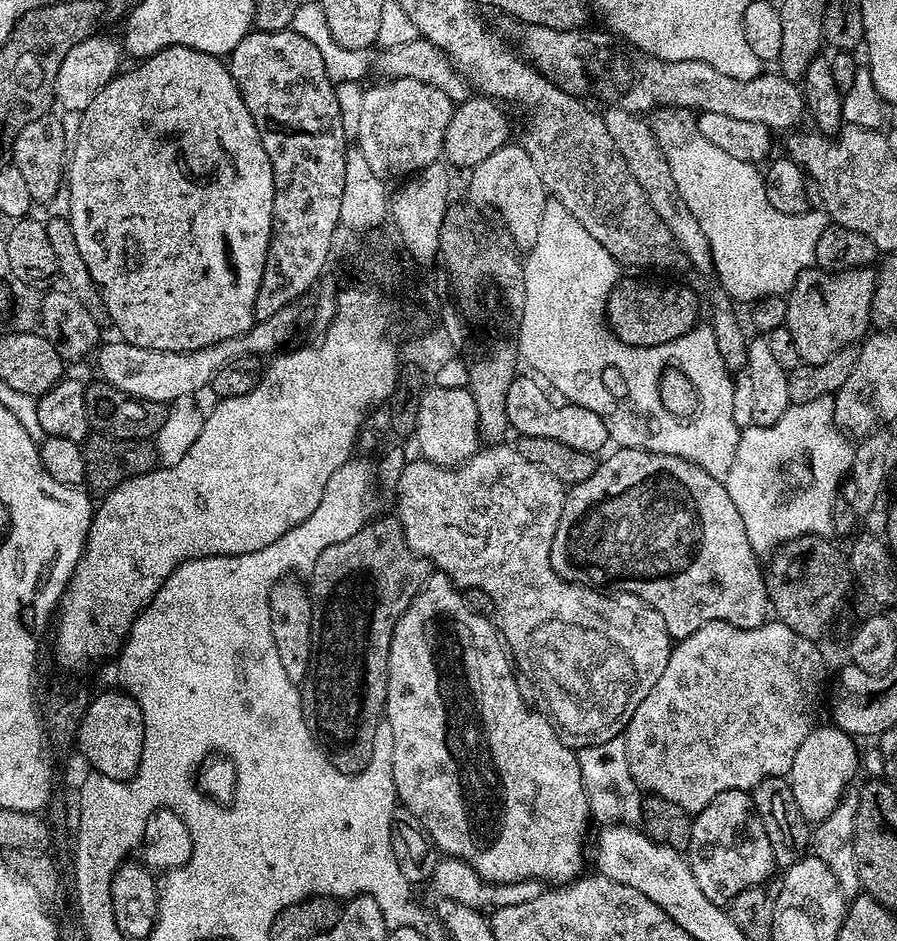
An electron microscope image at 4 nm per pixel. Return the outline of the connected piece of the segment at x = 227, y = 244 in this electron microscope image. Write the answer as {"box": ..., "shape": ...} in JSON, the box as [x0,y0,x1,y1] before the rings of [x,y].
{"box":[66,46,274,352],"shape":[[[174,46],[141,59],[137,64],[140,64],[137,68],[117,74],[79,117],[80,133],[74,136],[74,147],[66,164],[66,219],[72,223],[74,238],[90,278],[94,278],[100,287],[100,297],[108,311],[109,321],[113,325],[116,323],[121,332],[117,333],[127,343],[148,348],[151,352],[193,352],[241,336],[257,323],[254,298],[258,298],[258,286],[262,282],[262,270],[266,266],[272,237],[274,174],[254,118],[250,118],[250,110],[246,110],[246,102],[223,59],[186,46]]]}

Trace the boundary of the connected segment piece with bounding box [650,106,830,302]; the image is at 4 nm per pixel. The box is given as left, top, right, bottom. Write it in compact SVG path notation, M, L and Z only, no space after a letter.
M663 106L655 109L650 116L653 134L655 134L661 150L664 152L666 162L669 163L670 174L674 174L674 182L678 185L678 194L682 194L682 202L686 202L686 206L690 206L694 218L698 218L698 222L706 234L706 238L710 242L712 266L715 275L718 274L721 276L721 286L727 288L729 294L736 300L755 302L762 296L784 296L791 292L794 282L798 278L798 274L802 274L807 268L815 265L818 238L822 238L822 230L826 230L830 223L828 213L823 210L817 210L817 212L815 210L809 210L795 216L794 214L782 214L778 210L774 210L774 206L770 206L770 198L766 198L766 186L764 185L764 177L761 169L756 169L759 167L756 167L753 163L742 162L738 158L730 158L730 154L726 154L726 150L716 150L715 146L707 138L702 136L702 130L698 130L696 122L697 117L694 115L693 109L690 108Z

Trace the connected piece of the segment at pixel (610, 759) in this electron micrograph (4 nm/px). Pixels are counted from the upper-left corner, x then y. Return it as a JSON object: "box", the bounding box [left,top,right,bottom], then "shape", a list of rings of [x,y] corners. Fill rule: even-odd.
{"box":[577,737,643,827],"shape":[[[623,737],[598,746],[584,747],[577,751],[579,770],[582,773],[584,792],[588,798],[589,815],[602,826],[624,824],[637,827],[642,821],[641,806],[643,797],[630,774],[629,755]]]}

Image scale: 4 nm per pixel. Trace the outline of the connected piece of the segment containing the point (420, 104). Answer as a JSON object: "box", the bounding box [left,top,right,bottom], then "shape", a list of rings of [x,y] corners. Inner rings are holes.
{"box":[355,78,454,182],"shape":[[[388,78],[383,82],[385,84],[364,88],[355,143],[374,174],[385,182],[391,182],[395,176],[408,178],[441,159],[454,101],[442,90],[414,78]]]}

